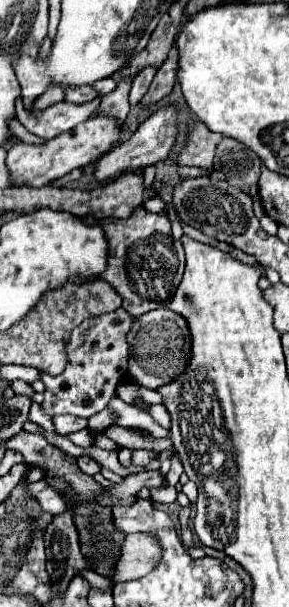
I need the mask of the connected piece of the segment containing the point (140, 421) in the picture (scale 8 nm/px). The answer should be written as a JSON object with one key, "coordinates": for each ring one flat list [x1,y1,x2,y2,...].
{"coordinates":[[114,397,110,401,110,407,116,413,116,425,122,427,138,427,138,429,146,429,150,431,154,437,168,437,168,429,160,427,146,411,140,411,132,405,126,405,124,401,120,401,118,397]]}

